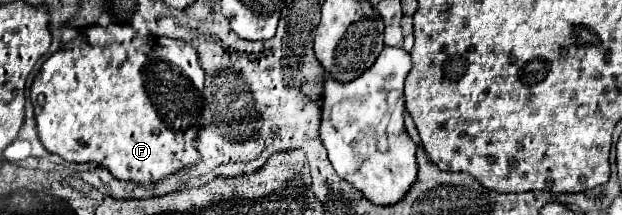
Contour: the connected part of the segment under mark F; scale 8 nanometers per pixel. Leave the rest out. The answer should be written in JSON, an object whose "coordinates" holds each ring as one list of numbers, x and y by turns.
{"coordinates":[[109,24,109,26,87,26,79,30,79,38,65,44,63,50,55,52,49,60,45,60,45,64,41,66,41,72,37,74,33,88,31,88,31,102,35,106,35,120,37,120,37,132,39,138,43,142,43,146,61,156,63,160,69,162,93,162,99,166,105,166,109,170,109,174,117,180,123,182,133,182,137,186,147,186,147,184,157,184,163,178,175,174,177,170,189,166,189,164,197,164,201,162,201,154,195,148,195,140,203,128,201,124,201,116,205,110,205,100,203,100,203,84,205,84,205,70,203,66,199,66,199,56,195,52,195,48,191,48,189,44,181,42,181,40,173,40,173,38,165,38,165,36,141,36,139,32,135,32,131,26,119,26,119,24]]}

